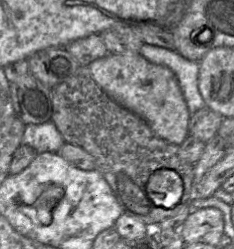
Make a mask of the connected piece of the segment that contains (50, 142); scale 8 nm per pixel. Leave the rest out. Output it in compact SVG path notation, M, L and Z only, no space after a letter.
M52 120L43 124L28 124L22 137L22 145L32 147L38 154L58 152L65 143Z

